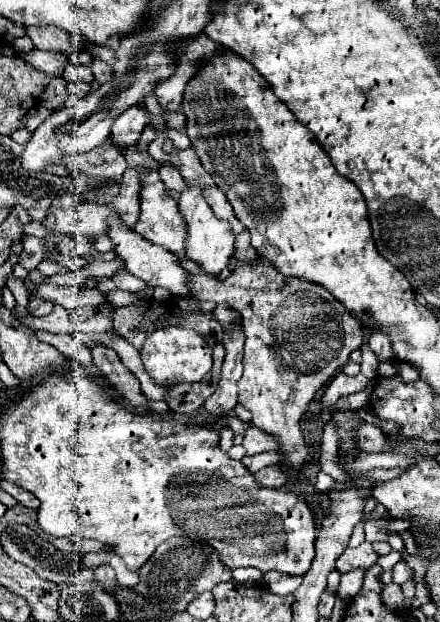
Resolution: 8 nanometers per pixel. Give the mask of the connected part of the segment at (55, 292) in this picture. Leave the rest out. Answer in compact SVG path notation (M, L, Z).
M42 283L42 291L38 289L36 295L62 305L64 309L74 309L74 307L80 307L80 305L98 307L98 305L102 305L106 301L104 293L88 289L88 287L82 287L82 285L60 287L60 285L52 285L52 283Z

